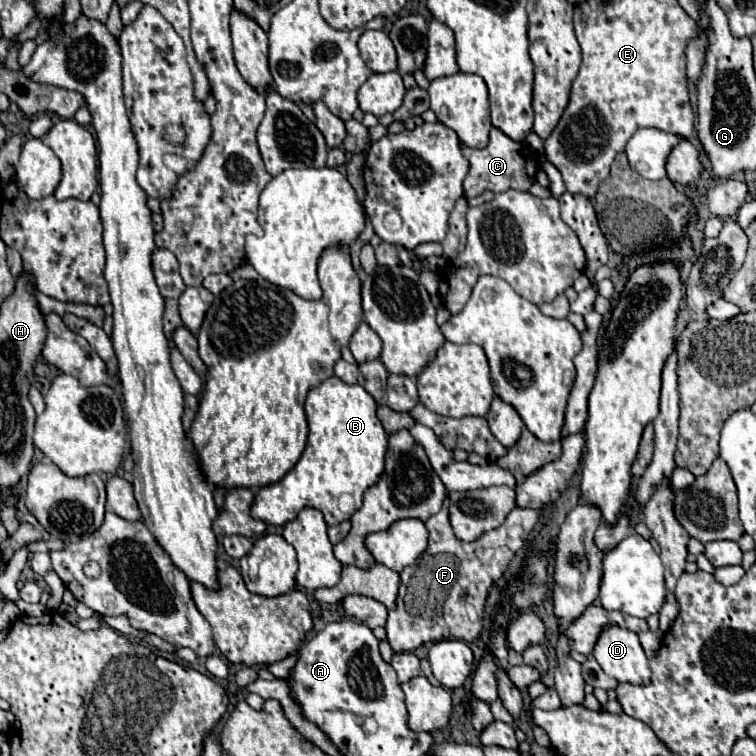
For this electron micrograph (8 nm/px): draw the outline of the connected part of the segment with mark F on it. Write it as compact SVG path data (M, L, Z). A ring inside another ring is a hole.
M445 501L443 509L425 521L425 527L429 529L429 547L413 565L401 571L397 609L389 611L385 625L387 641L393 651L413 651L423 643L449 637L473 641L481 633L483 605L493 581L503 575L541 515L543 509L515 507L501 527L483 533L475 543L465 543L455 539L451 531Z

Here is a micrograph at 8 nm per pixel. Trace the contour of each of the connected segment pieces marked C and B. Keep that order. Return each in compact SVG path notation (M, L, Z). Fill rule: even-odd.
M491 129L491 137L489 137L489 145L485 149L471 149L471 147L463 147L463 155L467 157L467 161L471 163L471 169L465 177L465 197L477 197L481 195L485 189L491 189L493 193L501 193L507 189L519 189L519 191L527 191L529 185L535 181L535 173L539 169L539 155L529 149L525 143L513 141L507 135L503 135L499 129Z
M329 377L319 387L311 389L305 401L309 421L307 447L297 465L273 485L267 485L255 495L251 515L269 525L285 525L305 507L319 509L327 525L349 521L355 509L363 503L365 489L373 487L383 475L387 433L379 425L375 399L361 387Z

